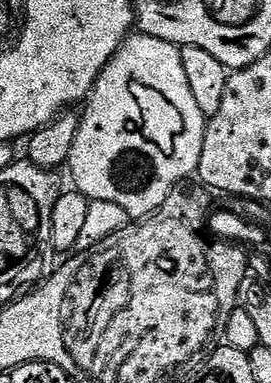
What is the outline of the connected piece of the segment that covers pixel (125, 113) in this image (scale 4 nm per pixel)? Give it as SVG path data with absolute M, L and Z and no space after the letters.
M131 34L118 47L118 53L104 66L104 70L98 75L98 80L94 84L94 89L90 91L90 95L81 109L76 130L76 142L72 142L72 154L68 161L70 176L74 179L73 187L77 191L83 192L89 201L116 202L116 206L124 206L127 217L149 218L164 206L168 194L177 184L189 181L197 173L207 123L207 116L200 110L200 106L196 106L196 97L192 94L192 86L188 86L188 74L184 74L182 48L179 45L164 42L160 38Z

